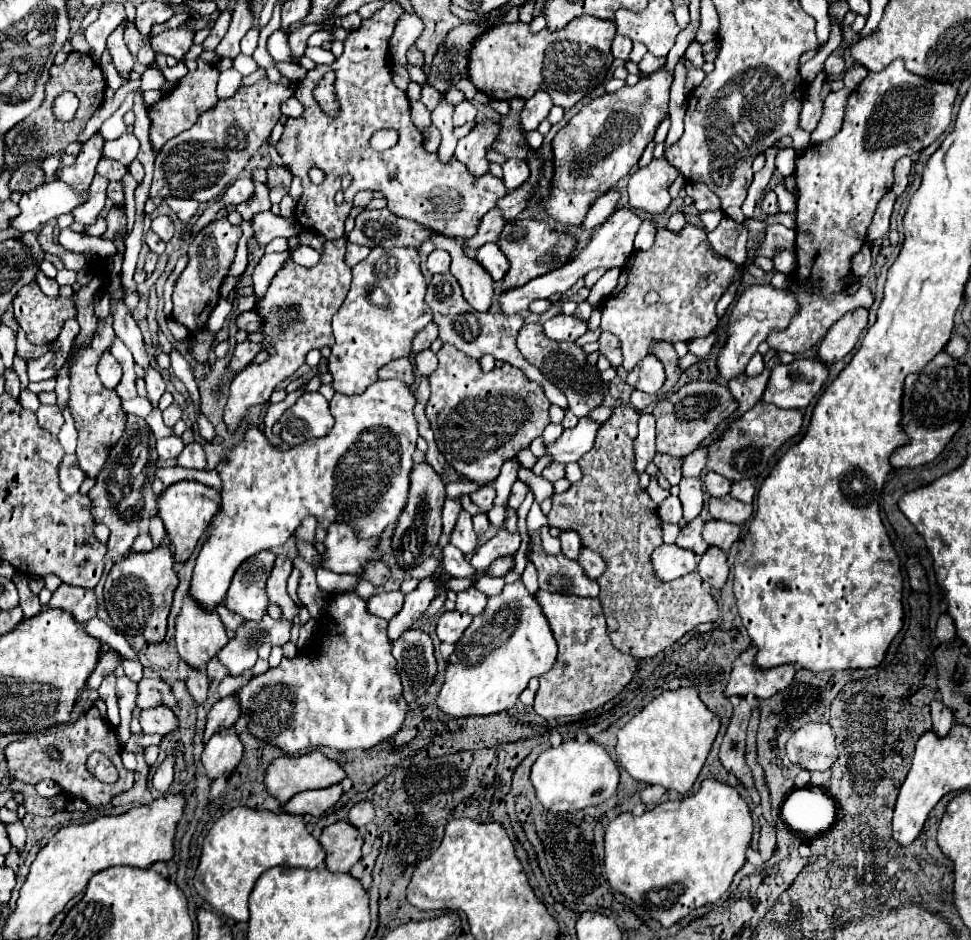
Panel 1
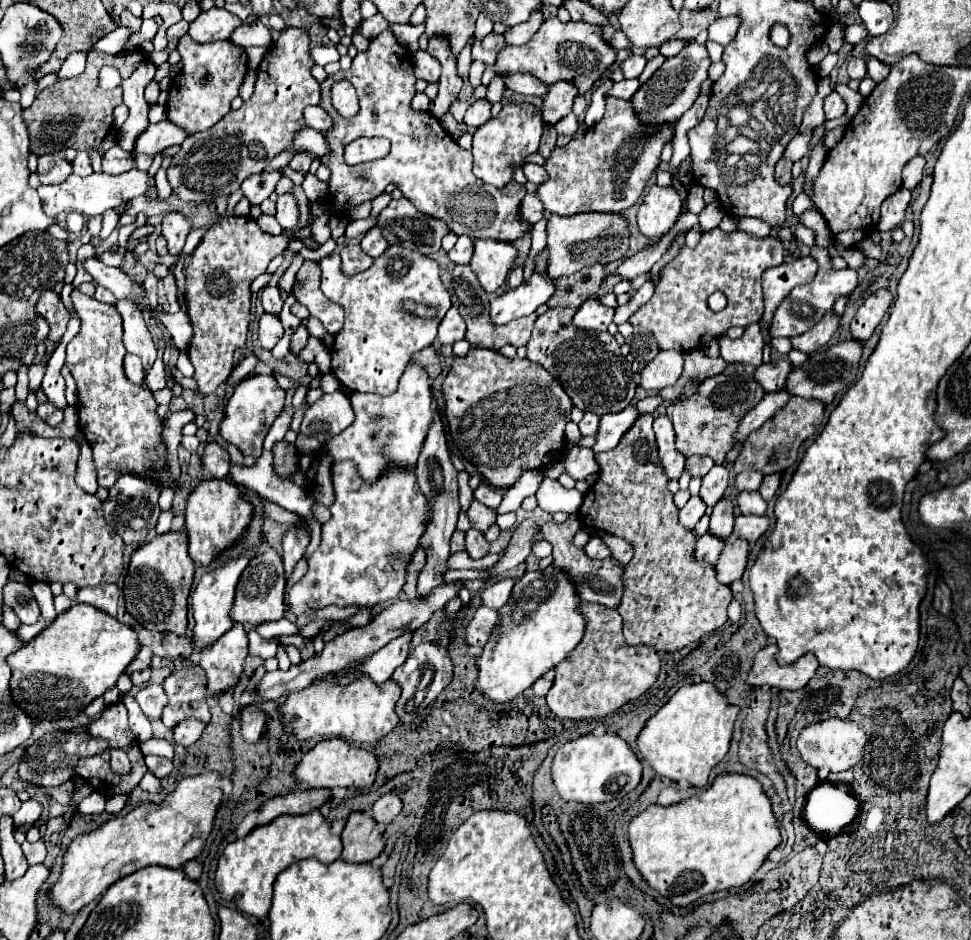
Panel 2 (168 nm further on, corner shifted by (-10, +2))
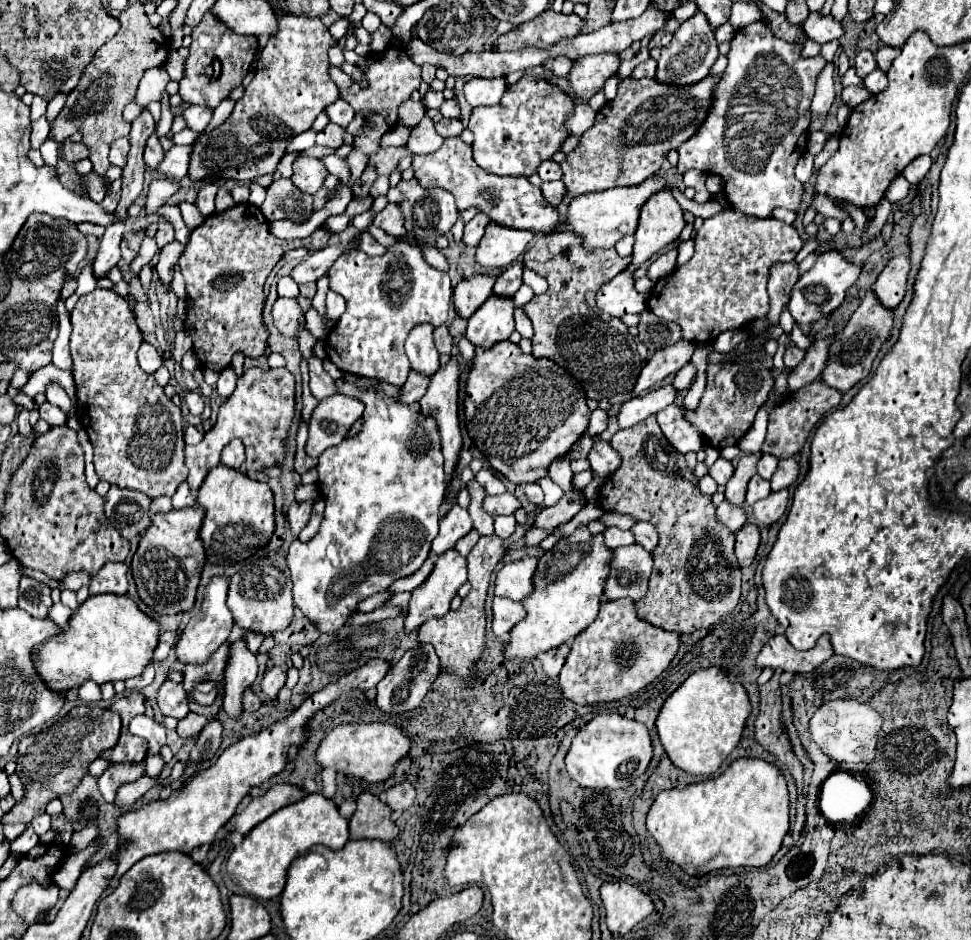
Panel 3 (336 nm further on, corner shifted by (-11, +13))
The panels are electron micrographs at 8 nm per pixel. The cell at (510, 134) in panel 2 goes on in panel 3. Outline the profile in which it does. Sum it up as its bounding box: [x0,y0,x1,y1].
[467,76,575,176]

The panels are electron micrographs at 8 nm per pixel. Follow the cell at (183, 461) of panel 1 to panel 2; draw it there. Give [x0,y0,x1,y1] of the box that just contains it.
[202,443,230,479]

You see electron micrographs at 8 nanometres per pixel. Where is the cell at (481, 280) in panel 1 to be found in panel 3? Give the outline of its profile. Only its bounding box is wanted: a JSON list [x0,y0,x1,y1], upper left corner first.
[477,222,535,270]

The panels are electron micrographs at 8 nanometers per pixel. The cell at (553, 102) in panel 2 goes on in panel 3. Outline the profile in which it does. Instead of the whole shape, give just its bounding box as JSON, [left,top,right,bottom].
[569,52,621,100]

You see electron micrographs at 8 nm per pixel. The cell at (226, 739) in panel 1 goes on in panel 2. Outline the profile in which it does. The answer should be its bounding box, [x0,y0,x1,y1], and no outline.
[240,703,264,743]

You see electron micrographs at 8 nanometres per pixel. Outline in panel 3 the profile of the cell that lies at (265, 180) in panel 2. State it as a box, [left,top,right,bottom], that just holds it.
[248,182,266,207]

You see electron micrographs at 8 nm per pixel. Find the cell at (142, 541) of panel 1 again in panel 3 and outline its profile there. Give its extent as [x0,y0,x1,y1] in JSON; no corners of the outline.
[173,482,195,508]

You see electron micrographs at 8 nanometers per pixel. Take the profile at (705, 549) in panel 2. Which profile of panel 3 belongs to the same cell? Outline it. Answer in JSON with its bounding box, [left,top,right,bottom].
[717,500,747,532]

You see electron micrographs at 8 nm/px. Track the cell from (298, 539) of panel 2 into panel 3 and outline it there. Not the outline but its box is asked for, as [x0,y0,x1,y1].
[287,500,313,534]

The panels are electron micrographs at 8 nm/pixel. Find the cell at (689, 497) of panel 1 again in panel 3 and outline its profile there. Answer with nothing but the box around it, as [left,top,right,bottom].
[709,456,733,492]

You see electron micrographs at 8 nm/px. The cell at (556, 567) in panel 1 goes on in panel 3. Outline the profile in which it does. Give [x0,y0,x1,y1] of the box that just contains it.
[605,544,653,600]

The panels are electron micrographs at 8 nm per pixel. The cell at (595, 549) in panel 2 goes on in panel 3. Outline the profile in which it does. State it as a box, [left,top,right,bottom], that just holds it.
[605,526,635,550]

